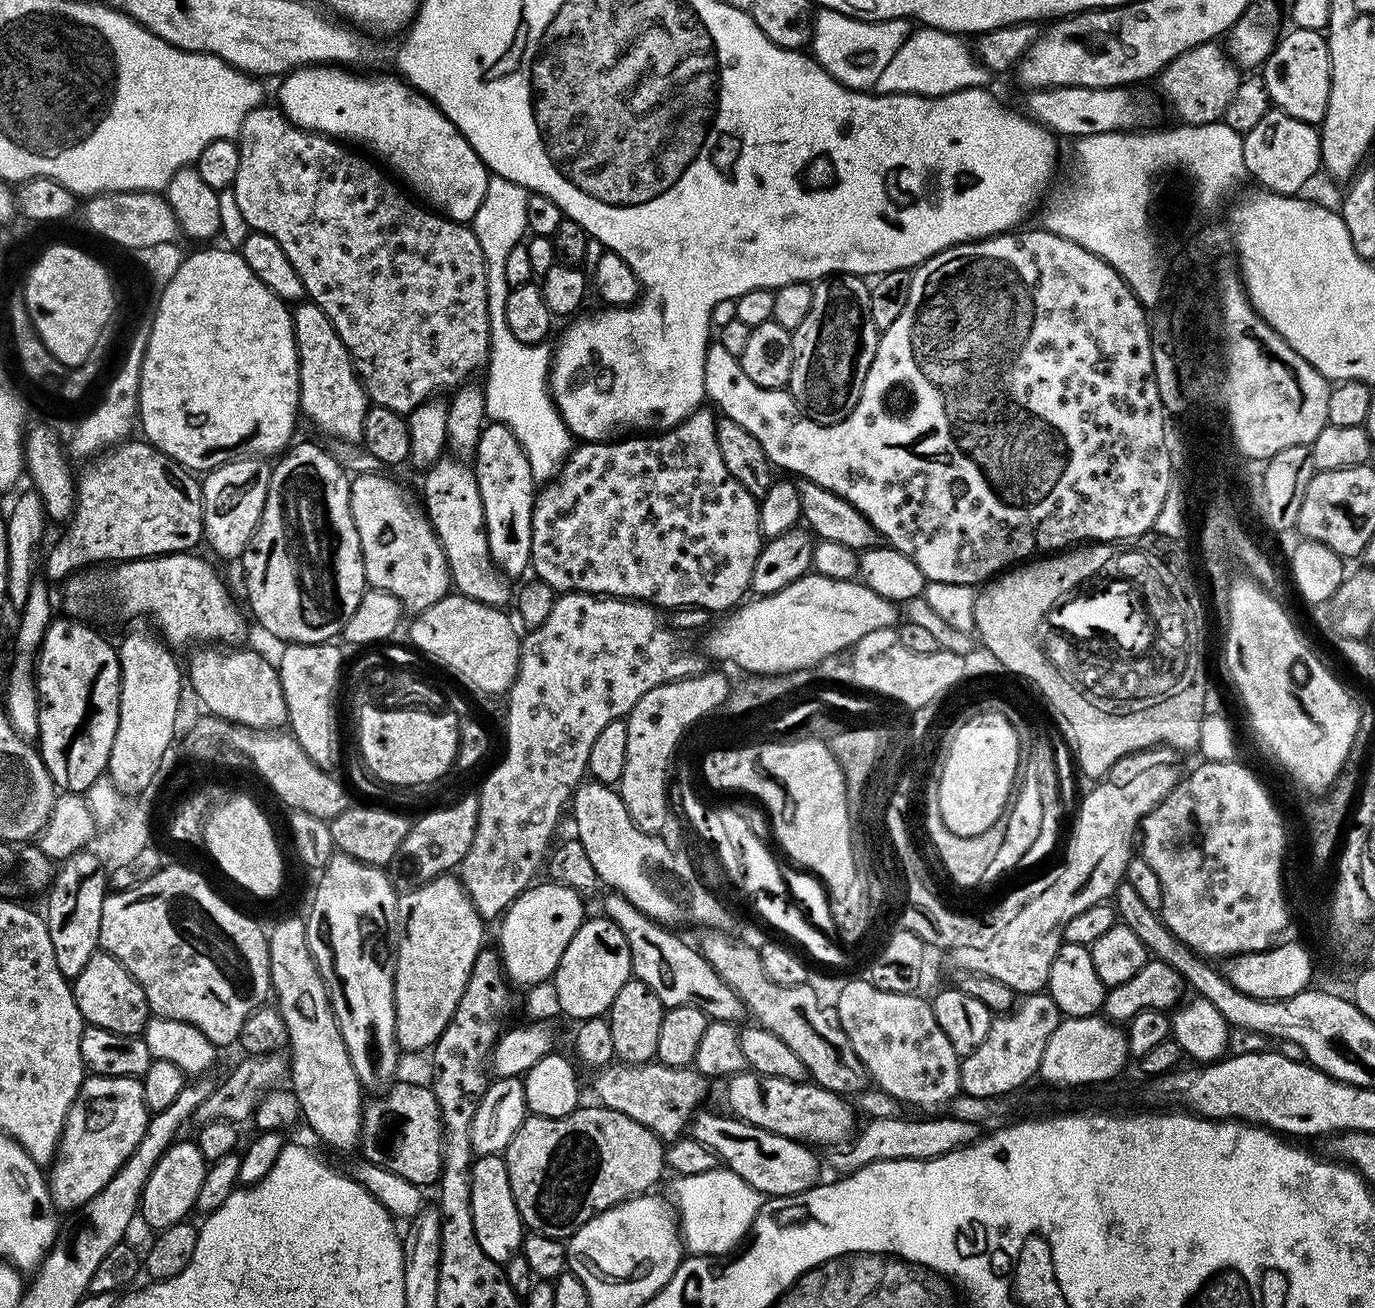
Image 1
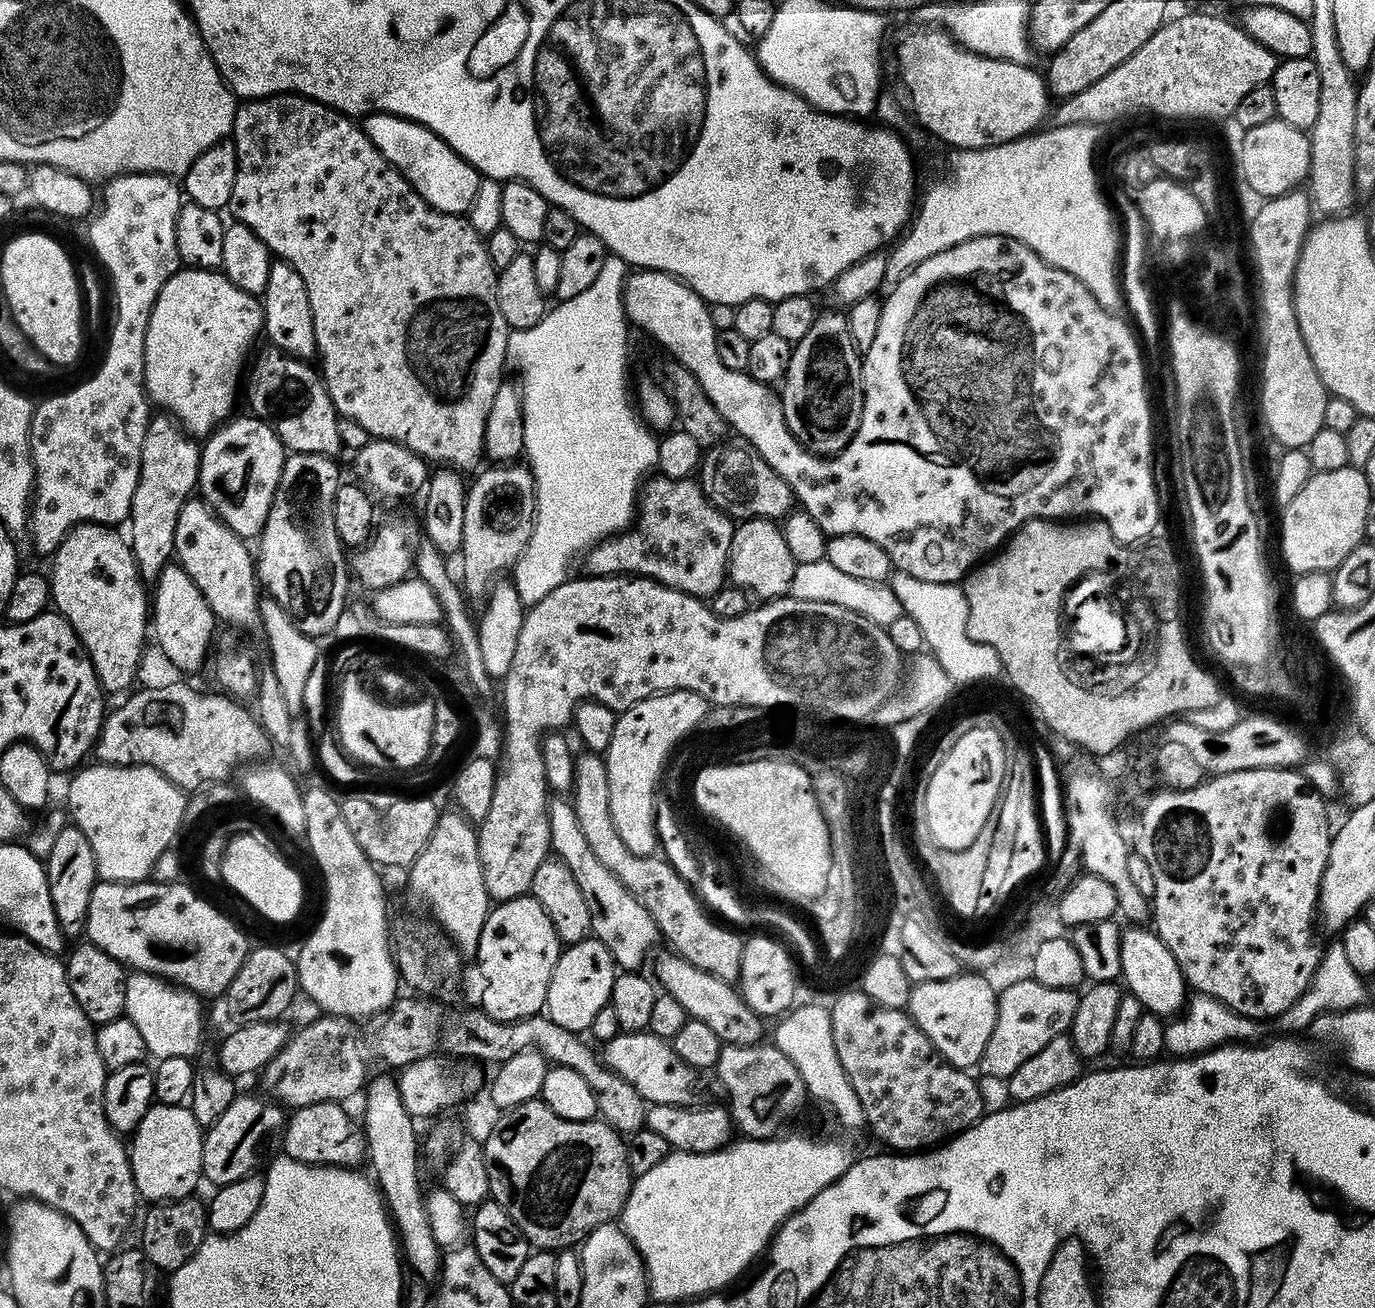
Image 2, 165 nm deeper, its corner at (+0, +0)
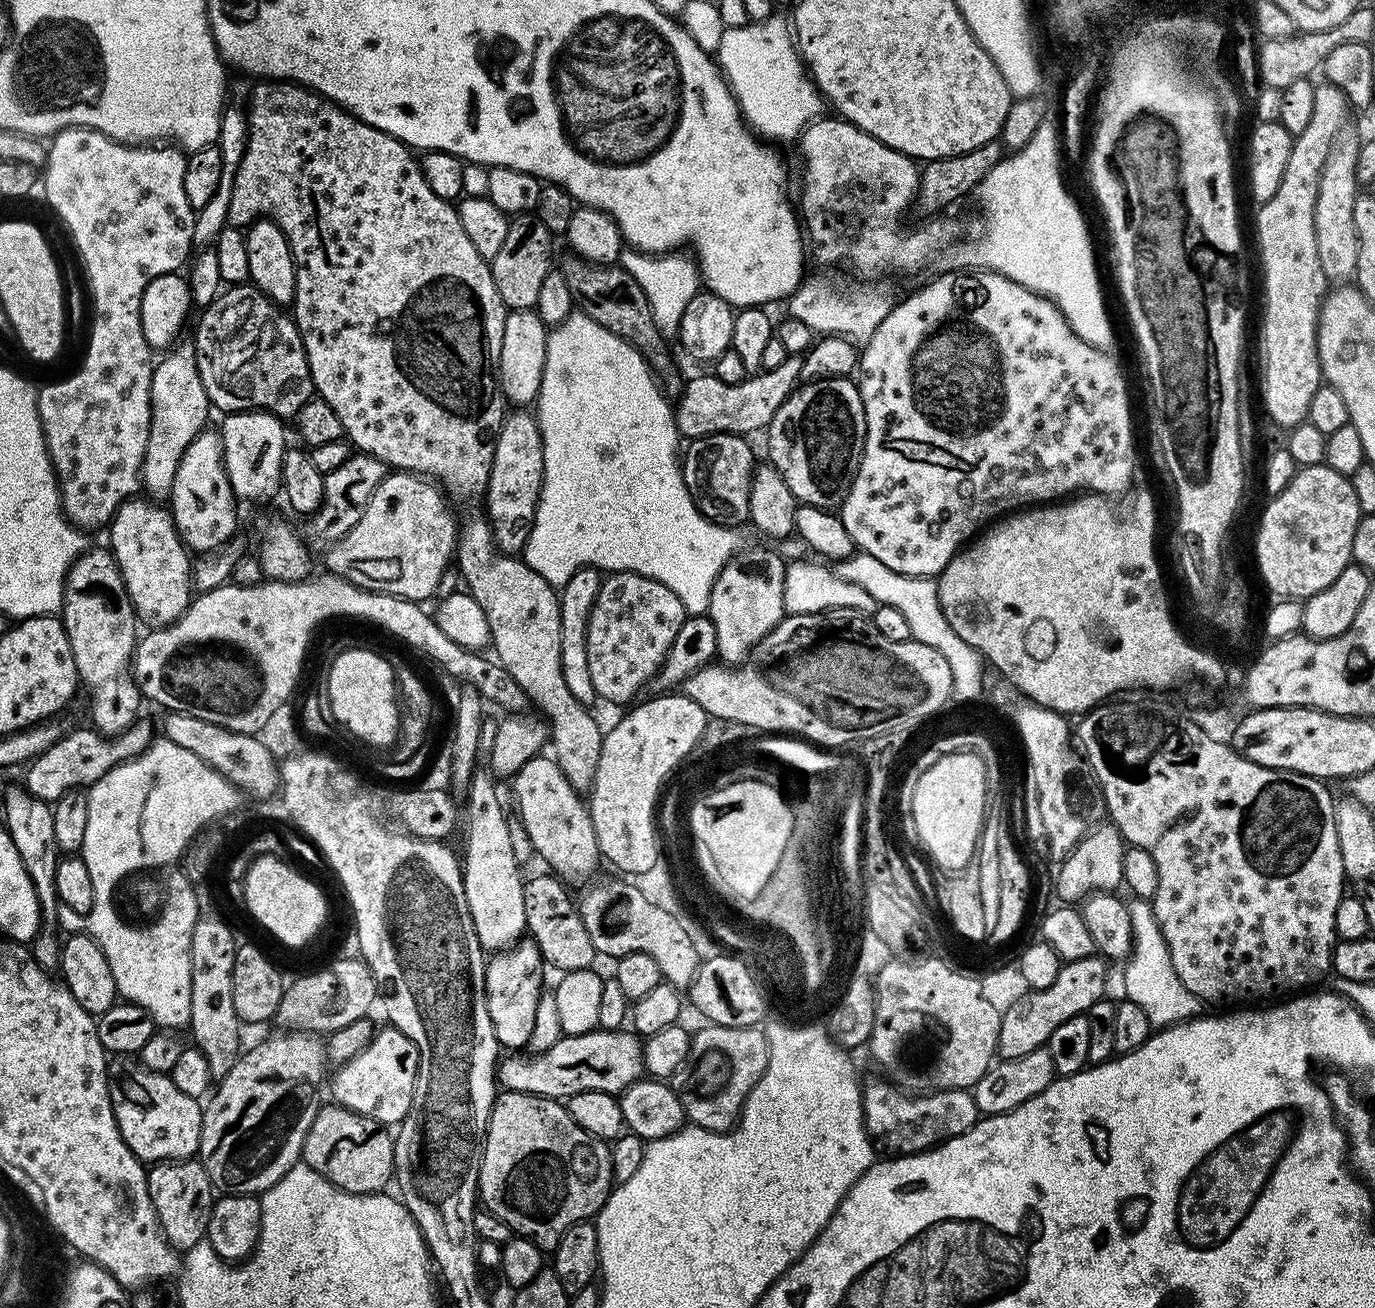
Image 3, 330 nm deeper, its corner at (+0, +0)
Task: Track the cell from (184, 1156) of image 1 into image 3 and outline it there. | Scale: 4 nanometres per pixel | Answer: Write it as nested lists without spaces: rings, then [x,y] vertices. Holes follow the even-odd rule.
[[[135,1067],[113,1071],[108,1082],[114,1118],[126,1146],[148,1166],[166,1160],[193,1159],[200,1151],[202,1138],[204,1109],[201,1101],[182,1094],[182,1090],[174,1086],[171,1075]]]

